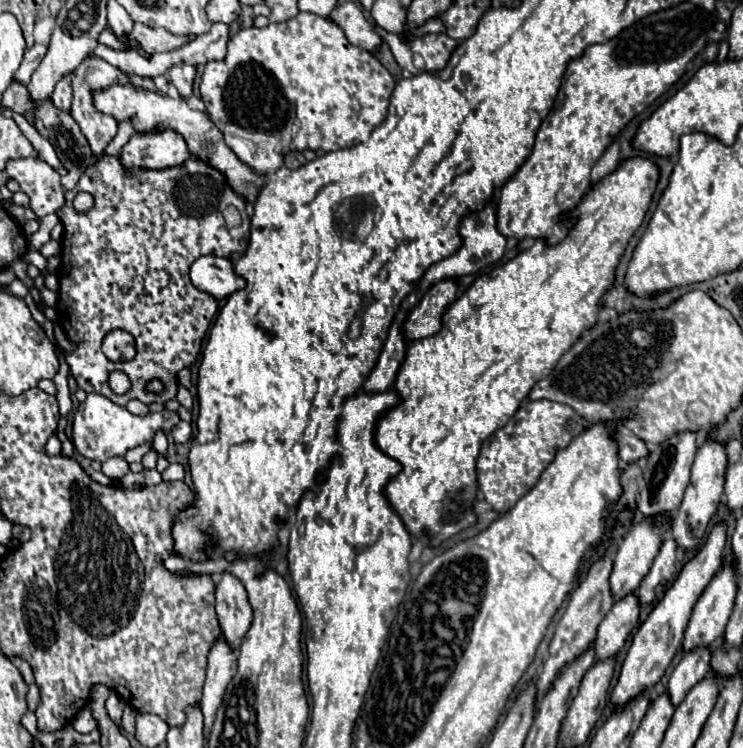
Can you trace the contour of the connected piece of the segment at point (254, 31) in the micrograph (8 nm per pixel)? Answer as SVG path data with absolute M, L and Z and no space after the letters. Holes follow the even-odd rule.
M305 12L283 24L241 28L231 36L225 58L205 66L199 86L207 114L223 132L227 146L263 176L277 172L283 166L283 156L291 150L303 152L309 148L331 152L367 142L371 132L387 116L393 88L393 76L371 52L355 48L333 20ZM297 116L301 128L293 134L291 126Z

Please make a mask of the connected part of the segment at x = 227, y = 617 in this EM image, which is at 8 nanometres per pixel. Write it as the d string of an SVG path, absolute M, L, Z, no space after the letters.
M227 572L217 584L217 618L227 644L239 650L239 644L251 626L251 606L247 604L247 590L241 580Z

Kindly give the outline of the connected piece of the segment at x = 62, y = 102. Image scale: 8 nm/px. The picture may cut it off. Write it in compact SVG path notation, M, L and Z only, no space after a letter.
M65 76L65 78L61 78L59 82L57 82L57 86L55 86L55 92L51 94L51 102L55 104L55 108L59 108L59 110L69 110L71 108L71 78L69 76Z

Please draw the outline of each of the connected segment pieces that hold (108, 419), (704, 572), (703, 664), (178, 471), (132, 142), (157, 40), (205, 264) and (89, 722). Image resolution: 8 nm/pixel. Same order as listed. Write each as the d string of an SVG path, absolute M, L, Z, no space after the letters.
M87 394L87 400L77 408L75 418L72 422L72 443L75 444L75 450L89 458L89 460L99 460L105 462L107 458L113 456L125 456L127 450L153 440L155 432L161 428L169 430L179 422L179 416L175 412L159 412L159 414L149 414L145 418L131 414L127 408L121 408L113 404L111 400L99 396L99 394Z
M719 522L709 532L707 542L703 544L703 548L683 566L683 570L679 572L679 576L673 582L673 586L665 592L665 596L657 602L657 606L651 610L647 620L639 626L637 634L633 636L631 648L627 652L627 658L623 662L619 682L617 682L617 686L615 686L613 694L611 694L611 702L615 704L615 708L625 706L631 698L635 698L643 690L651 688L665 674L667 666L671 664L675 652L679 650L679 646L683 642L683 634L685 634L685 628L689 624L691 610L693 610L697 598L701 596L705 586L711 582L715 572L721 568L725 542L727 542L727 524Z
M711 646L693 648L691 652L683 654L667 682L667 694L673 706L677 706L685 694L711 670L707 668L707 660L711 660Z
M171 464L171 466L169 466L169 468L167 468L167 470L165 470L161 475L165 482L183 480L185 470L183 470L183 466L181 466L181 464Z
M171 130L133 134L119 152L119 162L123 164L123 168L163 170L179 166L187 158L189 150L185 140Z
M133 24L133 30L129 34L117 36L117 40L123 42L127 48L145 50L145 52L167 52L177 46L183 46L193 38L195 36L173 36L163 28L155 30L155 28L147 28L145 24Z
M201 256L195 260L191 266L191 282L213 298L231 296L245 286L245 280L235 274L231 260L221 256Z
M83 708L83 710L75 716L75 720L73 720L73 728L75 728L77 732L91 732L91 730L95 730L95 728L97 728L97 722L95 722L95 718L91 716L91 710Z

